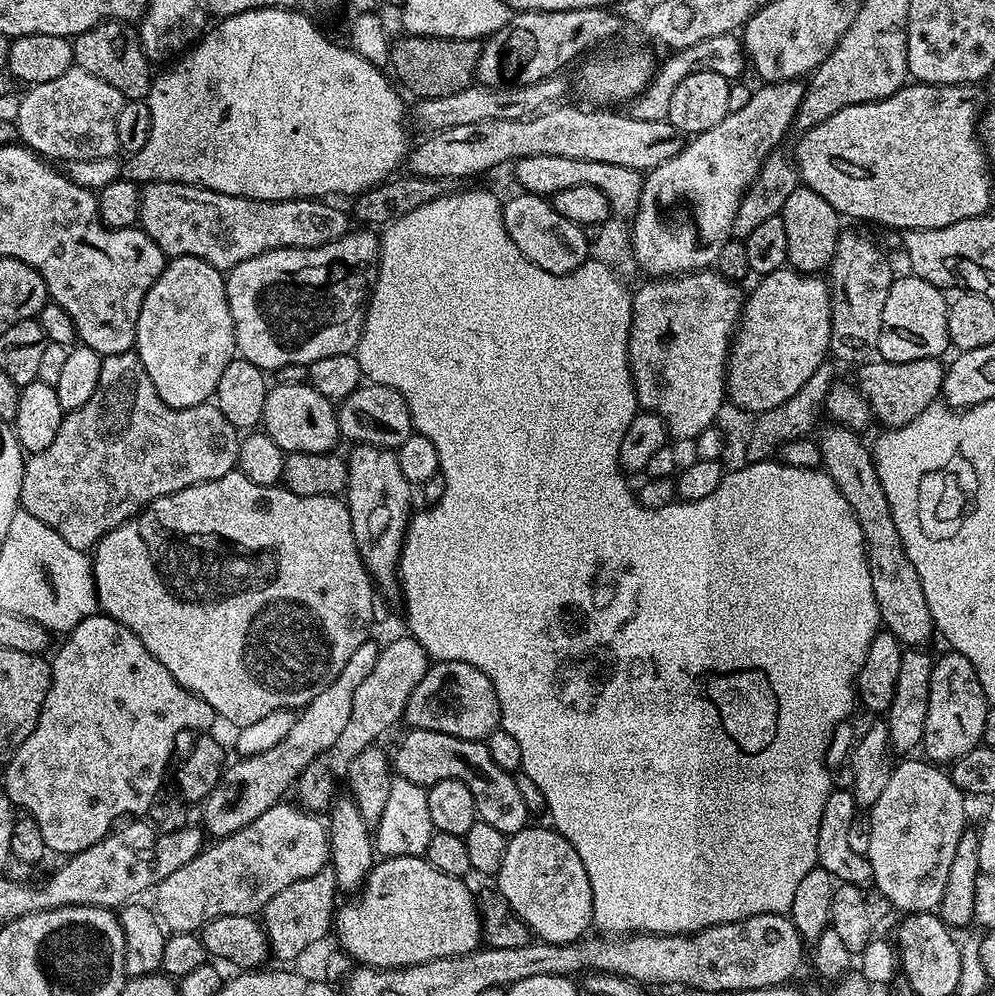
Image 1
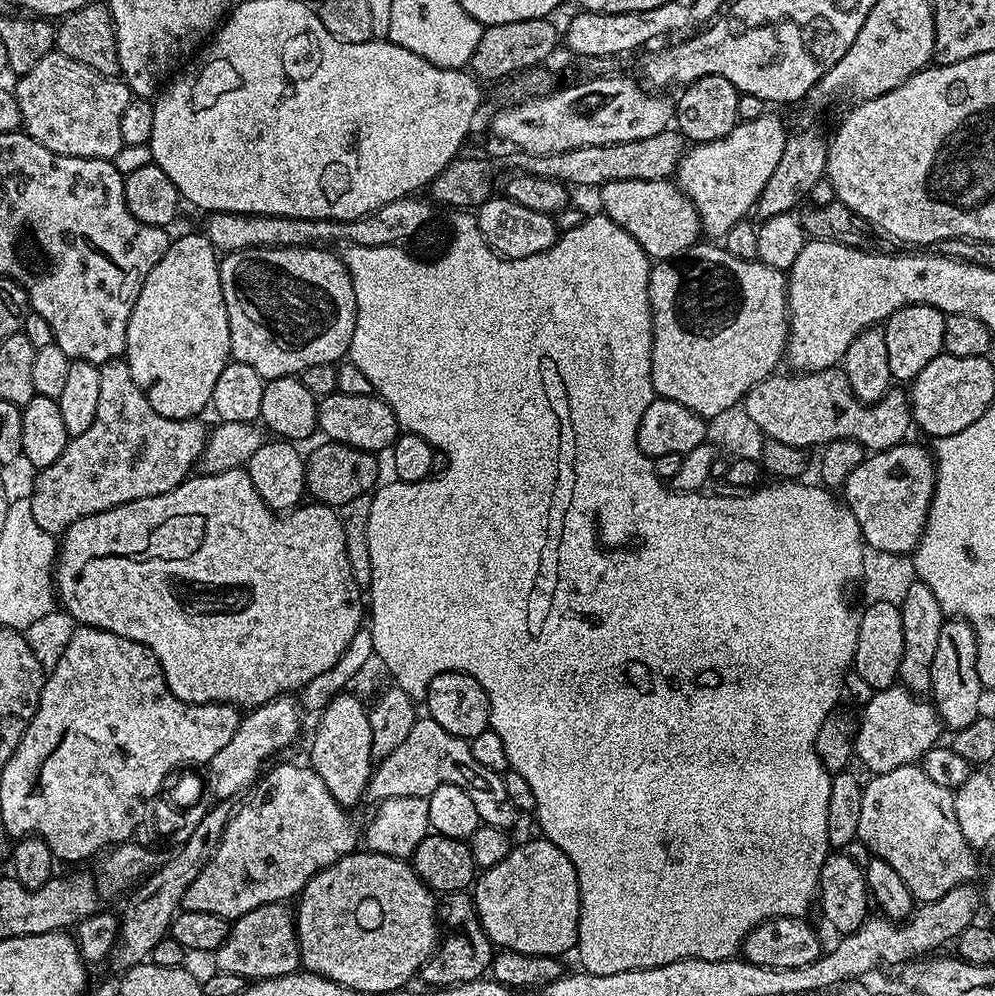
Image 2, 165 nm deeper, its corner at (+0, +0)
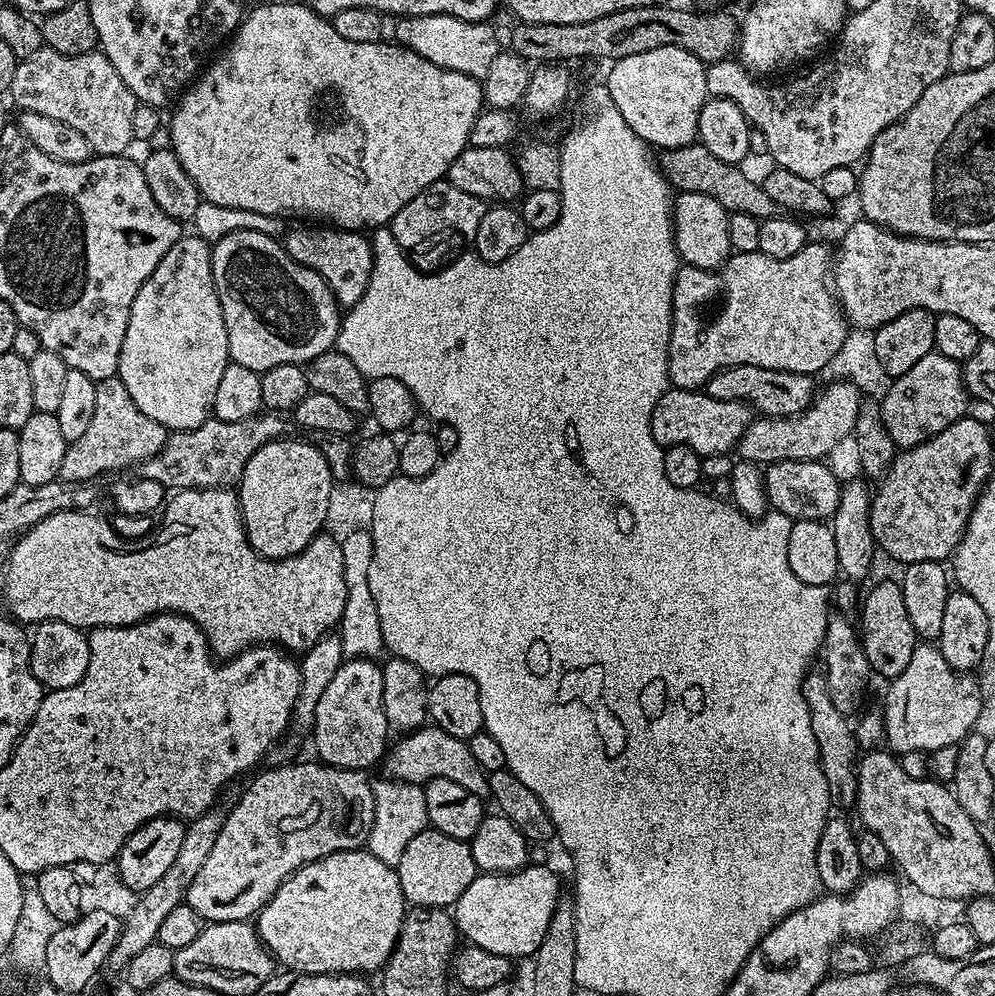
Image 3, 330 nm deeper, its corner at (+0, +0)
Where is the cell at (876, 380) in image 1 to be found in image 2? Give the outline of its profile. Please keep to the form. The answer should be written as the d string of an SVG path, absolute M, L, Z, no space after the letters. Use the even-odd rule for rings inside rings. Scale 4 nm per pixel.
M837 366L803 374L788 374L792 376L780 375L773 374L758 382L747 392L742 401L746 414L768 440L777 440L785 443L786 446L803 450L811 450L810 448L815 444L823 446L835 440L853 440L861 444L869 453L873 453L885 452L909 439L908 427L911 429L914 424L911 411L896 412L895 395L892 394L882 397L877 404L871 406L863 404L854 394L843 367Z

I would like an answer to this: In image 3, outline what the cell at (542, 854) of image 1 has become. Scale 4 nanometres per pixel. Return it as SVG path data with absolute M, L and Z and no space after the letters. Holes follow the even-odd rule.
M535 862L517 872L489 872L477 874L474 882L466 886L466 894L454 906L457 933L469 945L490 950L509 958L532 958L547 934L551 918L562 903L560 880L548 868Z

